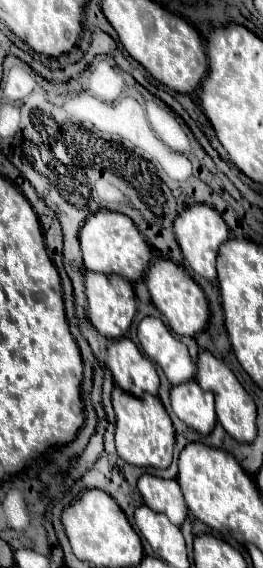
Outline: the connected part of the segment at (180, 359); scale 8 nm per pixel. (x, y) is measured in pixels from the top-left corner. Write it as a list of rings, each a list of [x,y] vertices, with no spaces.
[[[144,317],[138,325],[138,339],[142,351],[164,371],[172,385],[194,379],[196,365],[192,363],[186,345],[170,333],[162,319]]]

